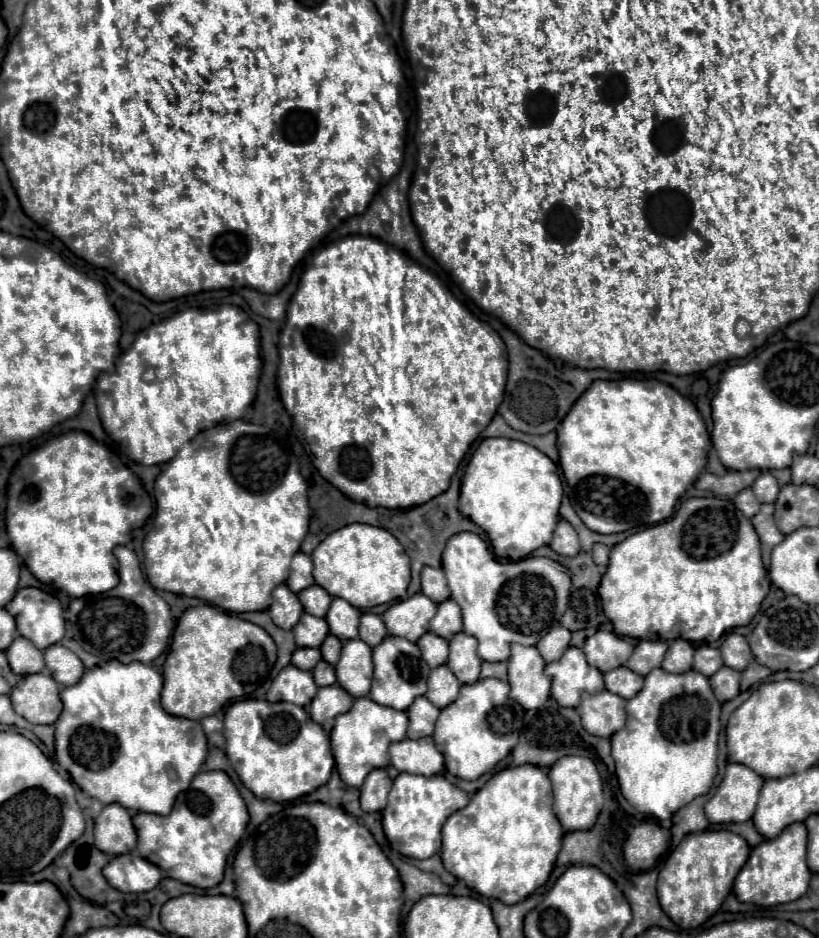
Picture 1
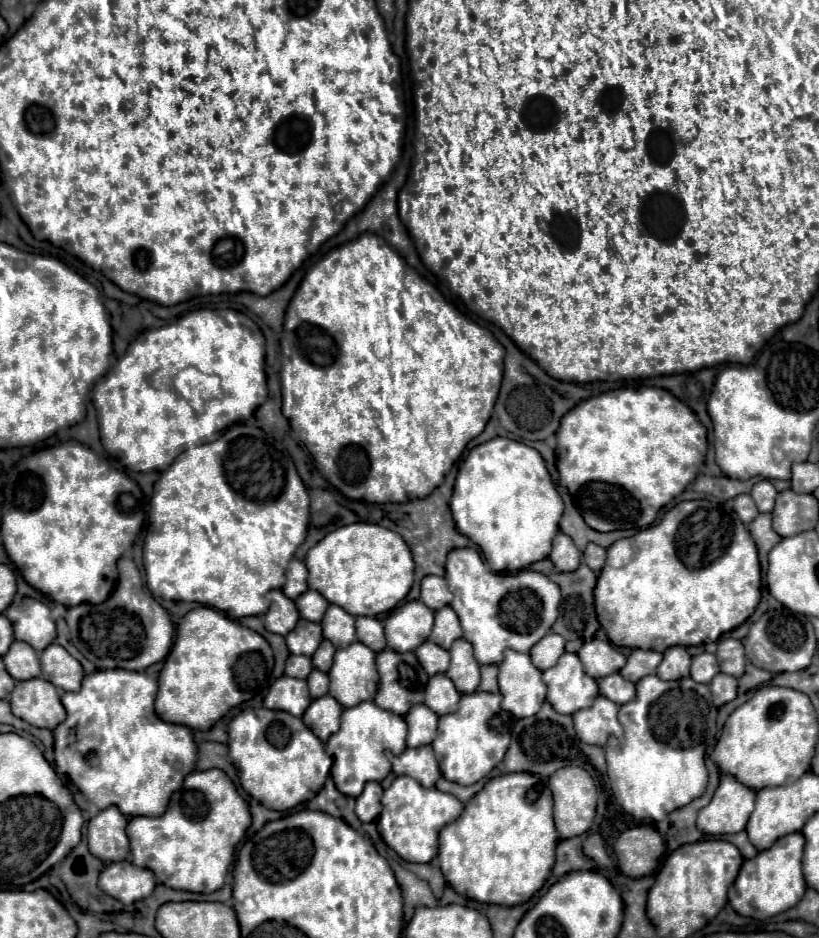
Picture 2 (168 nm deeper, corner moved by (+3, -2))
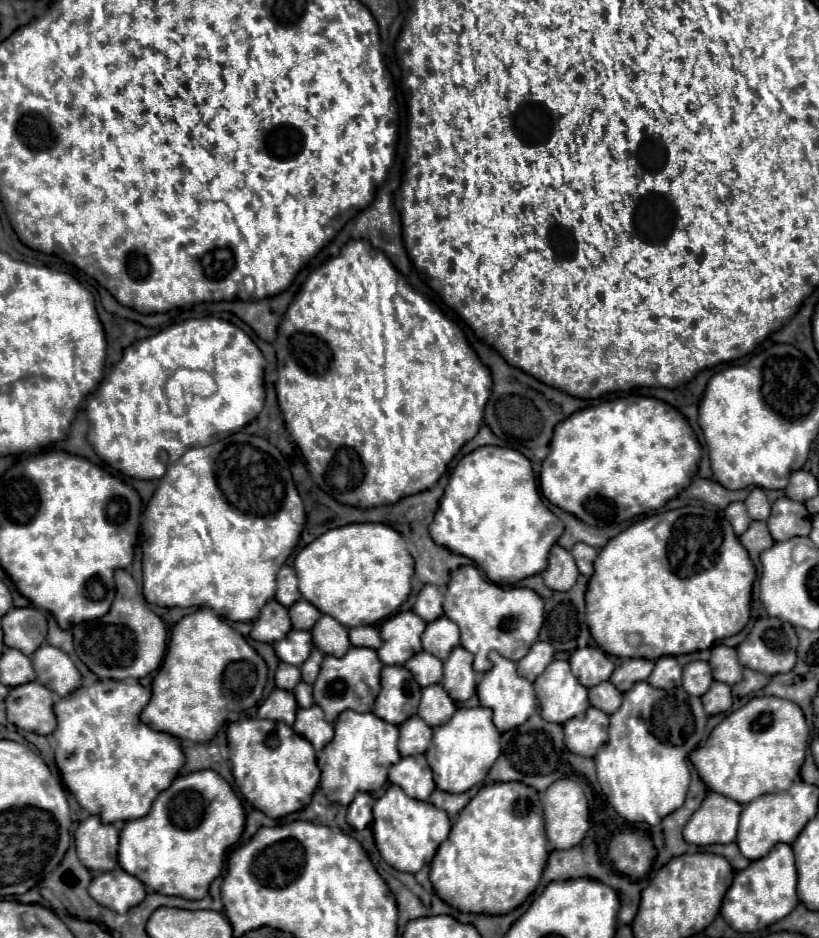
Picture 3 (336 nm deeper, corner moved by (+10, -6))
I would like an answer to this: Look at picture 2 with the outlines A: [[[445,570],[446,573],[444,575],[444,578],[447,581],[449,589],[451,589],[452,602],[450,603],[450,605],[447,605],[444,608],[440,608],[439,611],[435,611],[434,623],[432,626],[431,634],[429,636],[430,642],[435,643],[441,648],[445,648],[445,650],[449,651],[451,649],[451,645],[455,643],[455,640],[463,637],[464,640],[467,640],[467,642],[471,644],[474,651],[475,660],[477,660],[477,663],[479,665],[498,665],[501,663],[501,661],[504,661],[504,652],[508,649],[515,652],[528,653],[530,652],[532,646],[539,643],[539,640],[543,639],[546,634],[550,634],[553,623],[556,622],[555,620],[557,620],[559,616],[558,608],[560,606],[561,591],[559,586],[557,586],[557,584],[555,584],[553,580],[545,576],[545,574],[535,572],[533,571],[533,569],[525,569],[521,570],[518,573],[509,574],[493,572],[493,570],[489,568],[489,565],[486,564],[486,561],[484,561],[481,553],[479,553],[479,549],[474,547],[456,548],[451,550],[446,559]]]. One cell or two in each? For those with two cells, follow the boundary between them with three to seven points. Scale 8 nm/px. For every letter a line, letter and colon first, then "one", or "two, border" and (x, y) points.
A: two, border (450, 604), (459, 620), (462, 636)

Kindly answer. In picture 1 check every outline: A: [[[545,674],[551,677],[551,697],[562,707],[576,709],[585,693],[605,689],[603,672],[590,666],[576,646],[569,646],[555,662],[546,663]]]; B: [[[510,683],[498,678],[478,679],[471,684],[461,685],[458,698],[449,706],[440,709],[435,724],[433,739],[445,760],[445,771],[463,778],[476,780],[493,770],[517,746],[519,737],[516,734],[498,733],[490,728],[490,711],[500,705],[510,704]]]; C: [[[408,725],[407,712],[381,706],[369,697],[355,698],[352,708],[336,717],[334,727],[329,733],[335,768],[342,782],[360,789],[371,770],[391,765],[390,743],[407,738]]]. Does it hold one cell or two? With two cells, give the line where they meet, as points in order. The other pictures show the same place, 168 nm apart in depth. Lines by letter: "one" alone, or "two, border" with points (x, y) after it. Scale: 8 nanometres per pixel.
A: one
B: one
C: one

